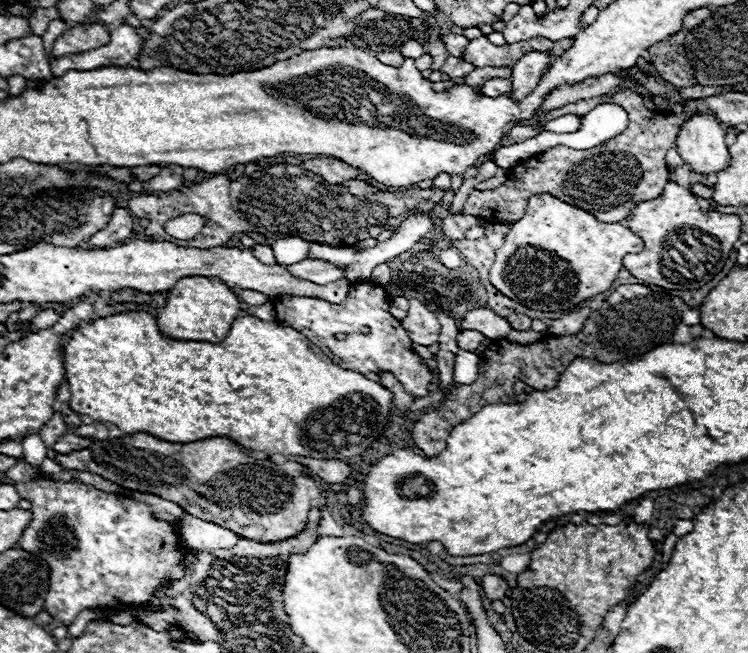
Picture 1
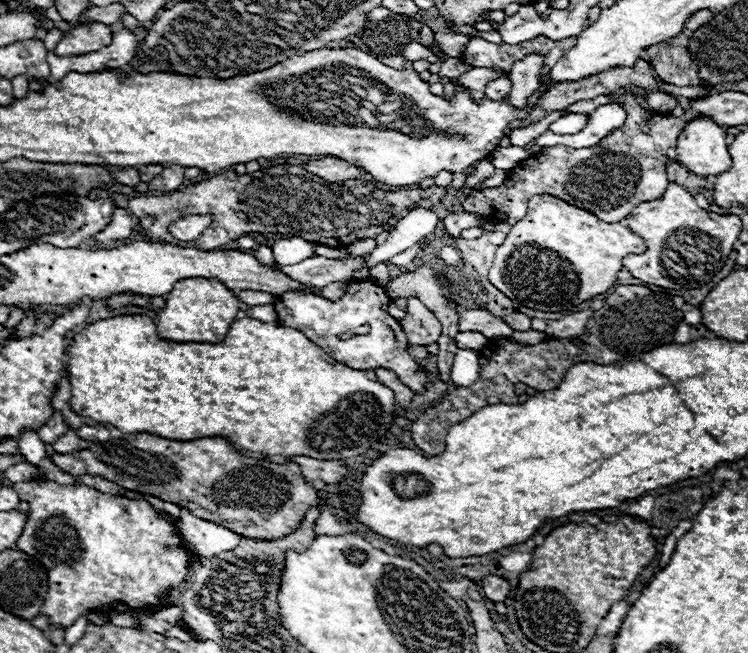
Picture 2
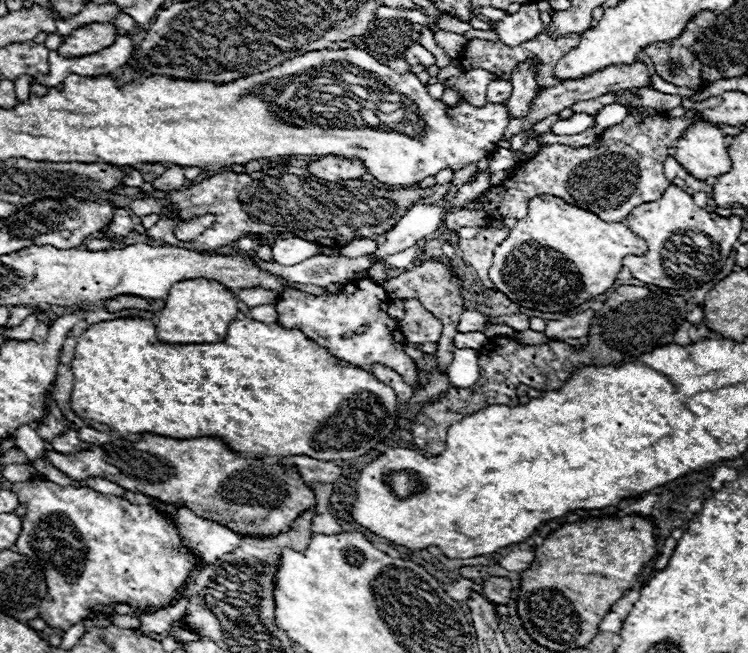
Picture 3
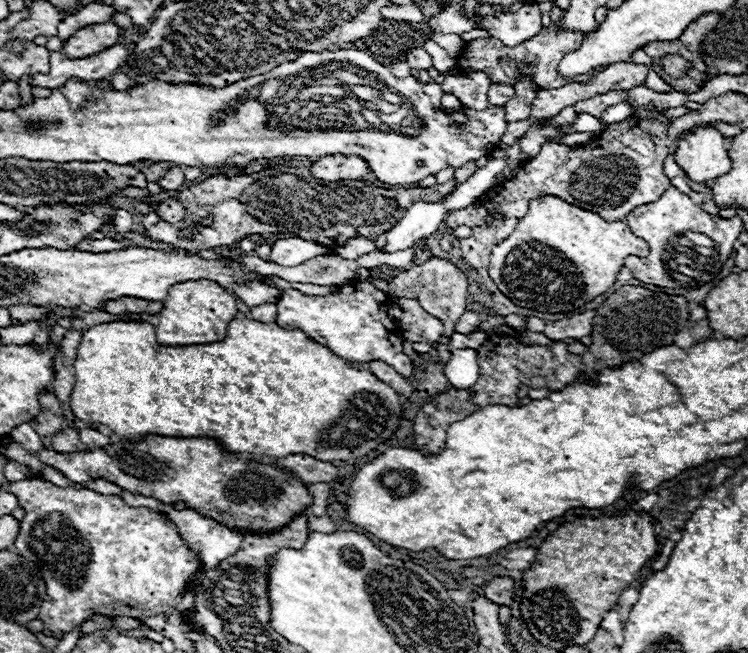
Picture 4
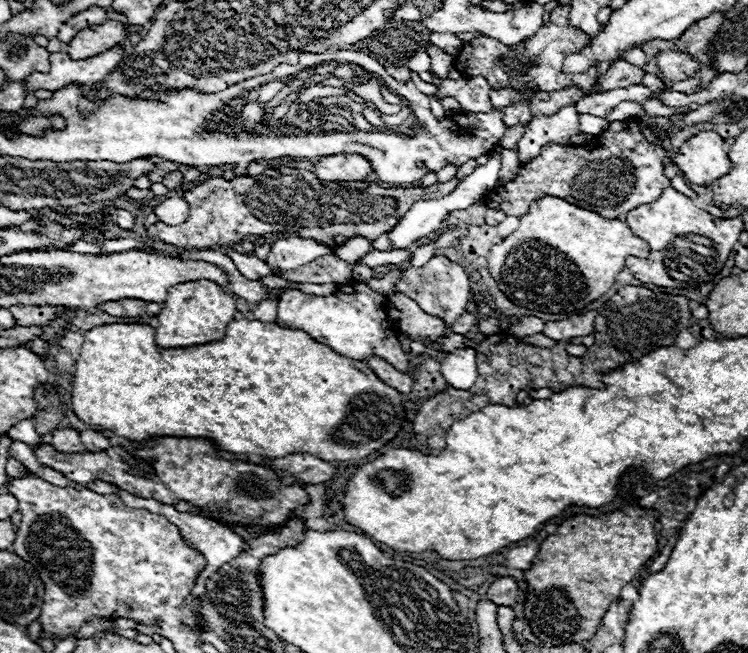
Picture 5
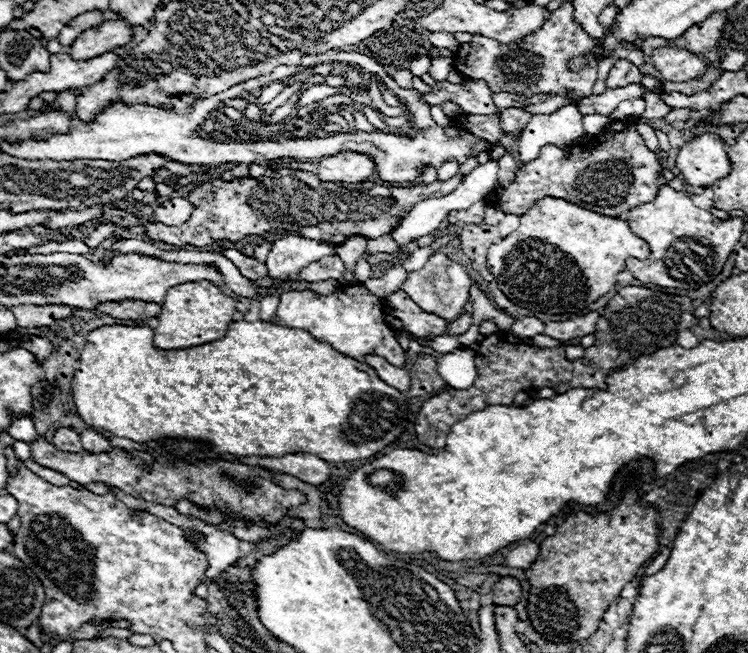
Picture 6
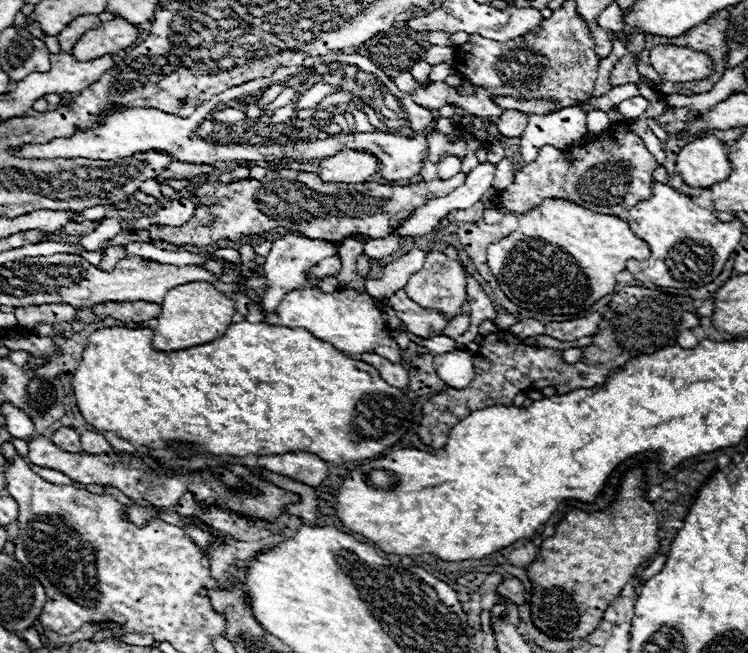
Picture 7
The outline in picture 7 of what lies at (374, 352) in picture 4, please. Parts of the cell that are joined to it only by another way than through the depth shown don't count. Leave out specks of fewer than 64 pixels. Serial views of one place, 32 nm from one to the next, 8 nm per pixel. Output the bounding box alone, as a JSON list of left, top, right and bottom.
[266,288,402,364]

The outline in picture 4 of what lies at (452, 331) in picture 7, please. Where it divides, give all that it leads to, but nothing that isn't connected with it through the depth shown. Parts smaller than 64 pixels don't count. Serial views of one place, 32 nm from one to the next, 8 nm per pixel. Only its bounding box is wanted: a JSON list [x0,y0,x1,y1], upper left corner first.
[456,312,482,334]

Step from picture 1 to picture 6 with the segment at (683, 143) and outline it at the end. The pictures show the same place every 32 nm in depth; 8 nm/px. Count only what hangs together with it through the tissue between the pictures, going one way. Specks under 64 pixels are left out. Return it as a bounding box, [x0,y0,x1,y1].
[676,134,730,186]

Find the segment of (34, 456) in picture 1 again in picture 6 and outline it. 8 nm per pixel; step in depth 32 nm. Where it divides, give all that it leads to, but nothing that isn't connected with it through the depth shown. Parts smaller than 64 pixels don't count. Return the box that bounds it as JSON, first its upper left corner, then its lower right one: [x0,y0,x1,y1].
[8,418,40,442]

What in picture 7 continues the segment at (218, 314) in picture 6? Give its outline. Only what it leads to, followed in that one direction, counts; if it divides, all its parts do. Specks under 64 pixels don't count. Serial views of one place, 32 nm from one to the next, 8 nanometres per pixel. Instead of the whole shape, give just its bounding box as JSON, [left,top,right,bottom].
[154,282,234,350]

